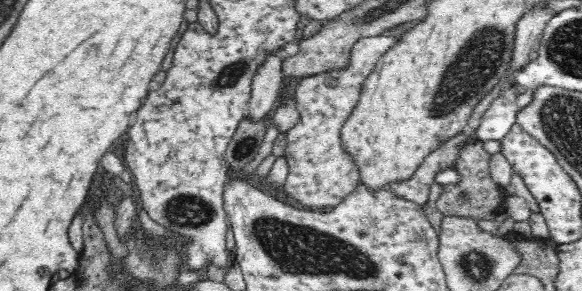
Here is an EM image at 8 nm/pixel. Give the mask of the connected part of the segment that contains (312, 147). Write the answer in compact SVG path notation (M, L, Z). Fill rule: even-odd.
M383 34L360 39L350 51L347 67L301 77L297 81L293 97L299 121L286 131L287 145L284 152L288 163L284 187L286 195L291 195L294 201L315 209L335 207L361 183L361 170L349 150L345 150L340 131L350 111L356 106L365 79L373 73L380 57L395 42L395 38ZM327 77L335 78L339 85L334 89L328 88L325 84Z

